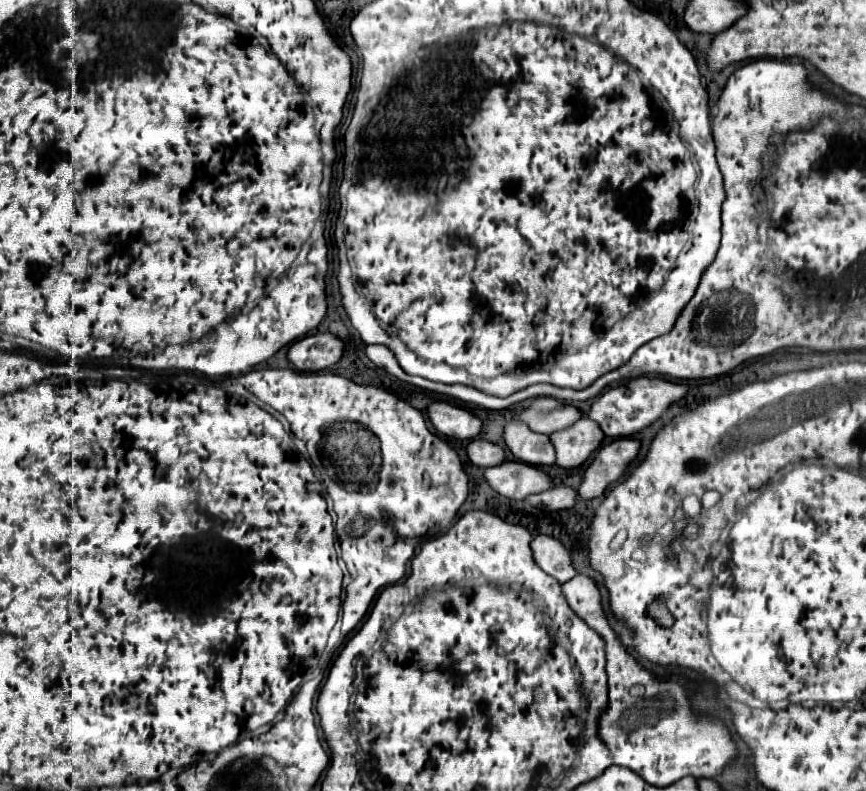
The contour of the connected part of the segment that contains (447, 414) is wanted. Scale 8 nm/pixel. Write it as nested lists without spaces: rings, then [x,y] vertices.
[[[437,401],[429,405],[429,417],[433,427],[445,437],[453,439],[475,439],[481,433],[483,421],[475,417],[471,411],[463,407],[449,405],[445,401]]]

